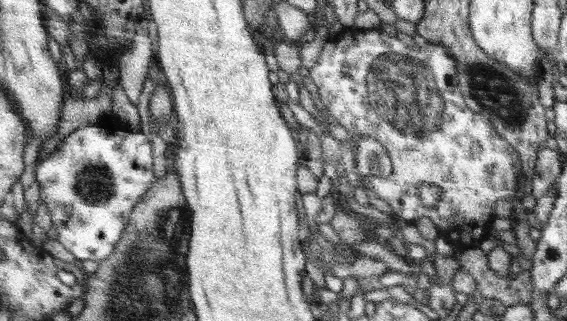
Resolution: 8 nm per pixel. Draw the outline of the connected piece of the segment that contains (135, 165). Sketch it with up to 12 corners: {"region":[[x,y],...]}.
{"region":[[102,122],[38,162],[78,259],[114,254],[157,180],[141,130]]}

